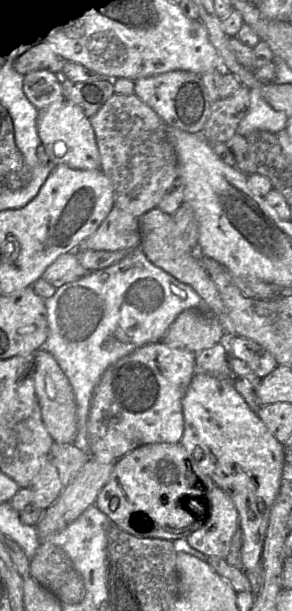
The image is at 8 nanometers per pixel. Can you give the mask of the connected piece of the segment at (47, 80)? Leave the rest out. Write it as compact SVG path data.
M47 69L25 73L23 91L38 110L65 99L57 73Z

